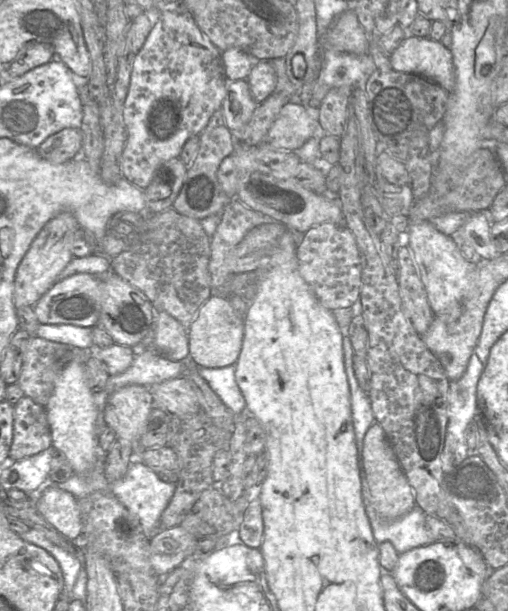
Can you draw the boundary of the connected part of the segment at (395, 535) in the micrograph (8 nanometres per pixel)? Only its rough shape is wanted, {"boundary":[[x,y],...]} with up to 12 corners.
{"boundary":[[359,469],[362,501],[378,544],[399,554],[435,542],[427,514],[417,505],[398,519],[383,518],[372,504]]}

